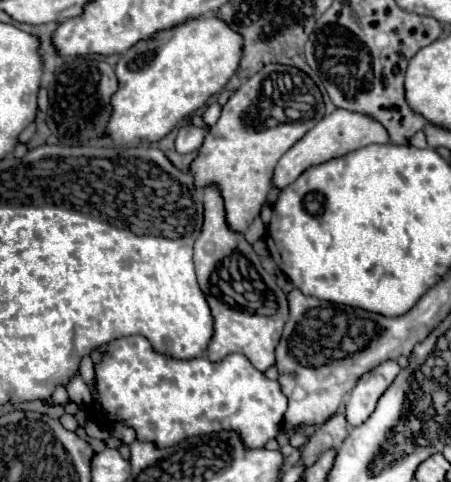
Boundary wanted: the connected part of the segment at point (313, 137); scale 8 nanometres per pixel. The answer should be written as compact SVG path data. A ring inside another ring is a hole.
M336 108L332 114L324 116L312 130L308 130L308 134L304 134L278 162L276 170L274 170L274 178L272 184L278 188L286 188L288 184L292 184L304 170L308 170L314 164L322 164L328 162L332 158L344 156L348 152L354 152L358 148L364 148L368 144L386 144L388 138L388 130L384 130L384 126L380 126L380 122L376 122L374 118L368 118L366 114L356 114L350 110L340 110Z

